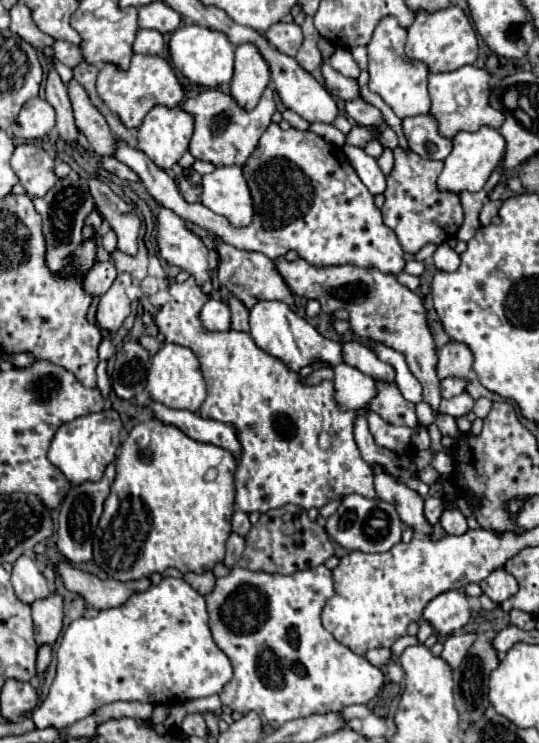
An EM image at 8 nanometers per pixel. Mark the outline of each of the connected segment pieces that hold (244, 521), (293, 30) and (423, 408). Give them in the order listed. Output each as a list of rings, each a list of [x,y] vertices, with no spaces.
[[[237,509],[237,511],[233,513],[233,519],[231,519],[231,531],[233,531],[233,533],[237,533],[237,535],[241,535],[241,537],[245,537],[249,529],[251,529],[249,515]]]
[[[275,23],[265,33],[267,41],[281,53],[295,57],[303,43],[303,31],[297,23]]]
[[[421,401],[417,405],[417,419],[419,419],[421,427],[427,427],[427,425],[431,425],[435,421],[435,413],[431,411],[431,407],[427,407],[427,403]]]

